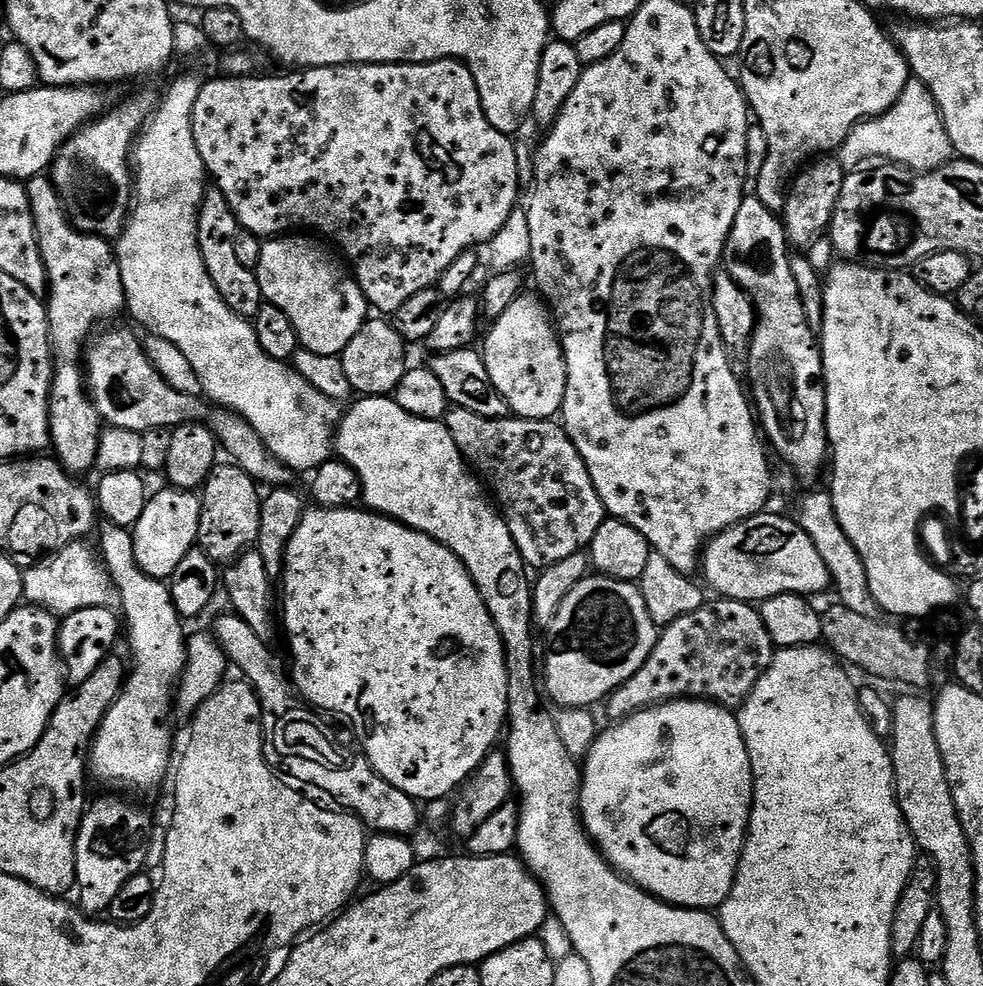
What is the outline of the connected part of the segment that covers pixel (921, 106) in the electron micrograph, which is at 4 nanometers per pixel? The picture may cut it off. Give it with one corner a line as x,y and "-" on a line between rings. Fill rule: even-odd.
915,78
909,79
899,102
890,111
856,125
838,152
840,163
848,170
859,169
863,160
872,160
868,162
887,162
917,174
941,168
953,156
952,143
938,106
930,90
926,90
923,82

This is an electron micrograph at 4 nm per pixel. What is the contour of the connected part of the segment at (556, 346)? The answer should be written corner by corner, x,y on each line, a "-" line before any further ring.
521,294
514,302
510,302
506,314
502,314
502,318
498,318
489,327
492,329
484,340
482,355
486,370
490,374
490,382
519,419
552,420
555,412
557,415
564,407
564,387
566,386
564,349
560,347
560,338
545,301
535,295
534,297
528,295

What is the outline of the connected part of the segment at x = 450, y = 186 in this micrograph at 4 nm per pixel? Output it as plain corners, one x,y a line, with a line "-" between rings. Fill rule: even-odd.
435,60
425,64
339,64
333,68
305,68
303,70
292,70
289,73
289,76
260,77
256,77
256,74
249,74
243,78
212,80
209,84
207,81
201,83
198,102
194,102
194,114
192,115
194,146
198,146
198,154
202,154
205,173
211,179
213,176
216,179
213,180
215,187
220,188
222,194
226,194
226,202
230,202
230,210
236,215
236,221
239,222
243,231
252,232
255,236
261,238
275,238
295,233
297,230
307,230
309,233
321,232
322,235
329,236
338,247
344,248
349,262
352,263
353,269
351,268
351,271
354,273
356,284
362,290
362,294
368,300
369,305
375,311
376,308
380,311
377,313
391,314
398,310
398,306
402,306
402,302
406,302
406,298
414,298
414,294
418,294
418,290
433,287
439,281
440,275
448,269
450,262
454,262
454,258
458,258
458,254
475,249
477,247
475,244
487,245
502,230
502,226
506,225
506,220
510,218
511,212
518,206
519,200
516,199
519,198
520,191
522,191
522,185
519,182
518,159
515,158
515,143
509,137
503,136
498,130
494,130
494,126
490,126
490,122
482,110
482,98
478,94
478,86
474,82
470,70
461,61

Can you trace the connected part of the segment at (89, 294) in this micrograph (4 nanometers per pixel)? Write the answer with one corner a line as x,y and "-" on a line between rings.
47,175
32,177
27,181
26,187
32,211
32,222
36,227
36,242
40,247
42,262
46,266
48,275
46,289
48,336
52,339
52,359
54,361
52,403
50,405
50,444
53,449
56,447
55,459
63,464
69,473
80,474
76,472
88,472
96,468
96,455
102,431
100,414
96,411
96,406
86,387
86,372
82,367
82,357
93,335
92,327
102,323
103,320
114,319
125,307
122,274
116,261
113,245
105,237
91,236
73,228
72,223
64,214
64,205
60,202
60,195
56,193
56,187

